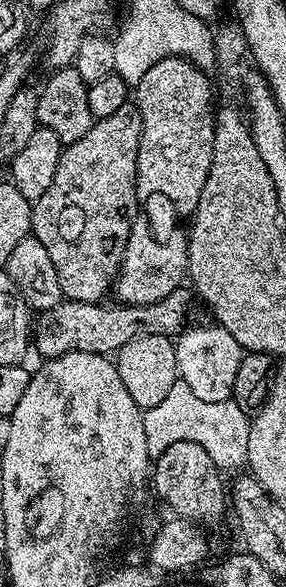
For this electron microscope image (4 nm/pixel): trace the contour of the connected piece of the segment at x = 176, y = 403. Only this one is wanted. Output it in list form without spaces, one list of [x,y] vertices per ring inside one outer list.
[[[177,378],[166,397],[143,412],[142,420],[151,456],[157,457],[179,441],[194,441],[207,449],[219,470],[243,468],[247,464],[251,418],[231,399],[224,402],[203,401],[186,381]]]

